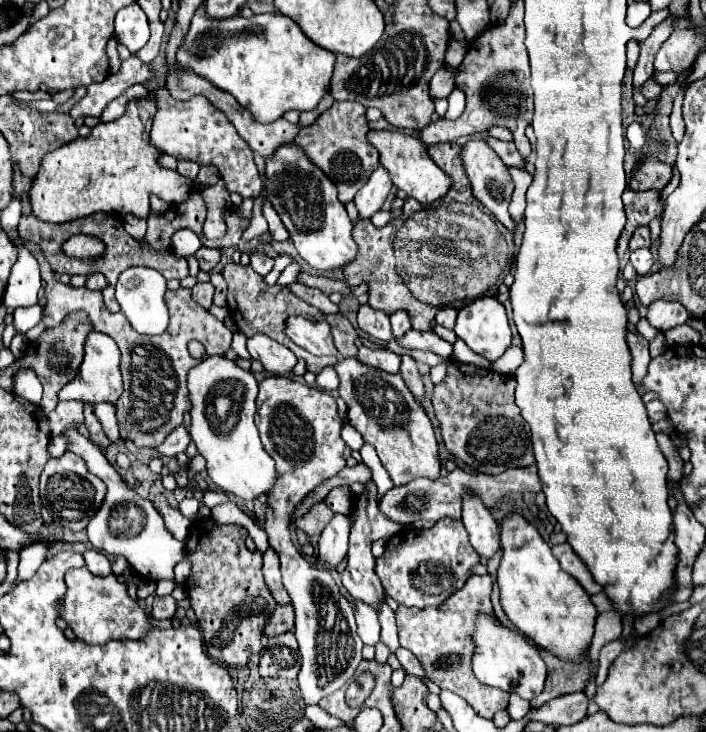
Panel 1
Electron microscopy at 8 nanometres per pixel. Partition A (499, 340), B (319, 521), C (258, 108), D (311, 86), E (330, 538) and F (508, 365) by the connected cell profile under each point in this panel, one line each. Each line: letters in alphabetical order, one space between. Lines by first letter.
A
B
C D
E
F

